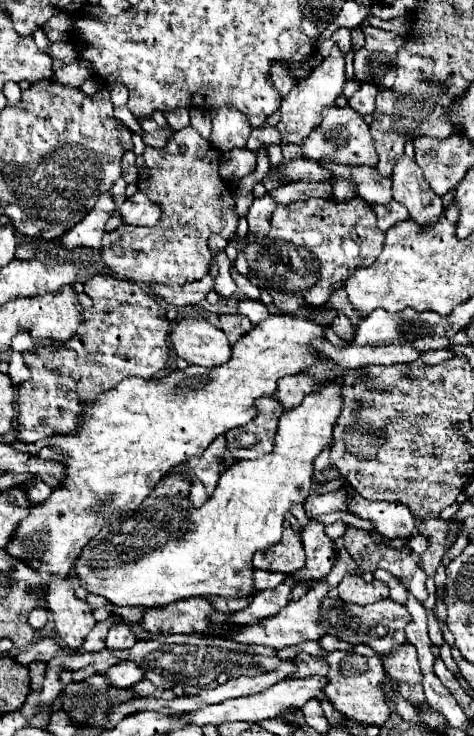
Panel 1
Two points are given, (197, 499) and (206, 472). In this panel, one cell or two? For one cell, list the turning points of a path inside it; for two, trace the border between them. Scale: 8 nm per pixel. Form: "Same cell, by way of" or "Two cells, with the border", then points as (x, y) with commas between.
Two cells, with the border (192, 478), (199, 479), (204, 484), (204, 487), (206, 488), (206, 493), (208, 494), (209, 498)

